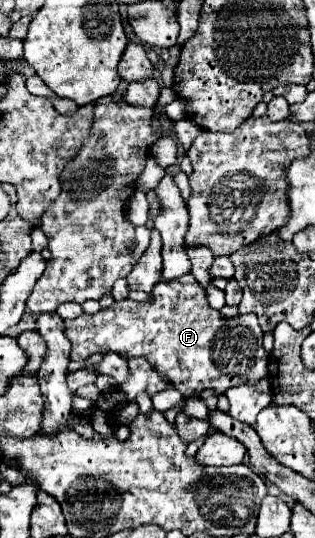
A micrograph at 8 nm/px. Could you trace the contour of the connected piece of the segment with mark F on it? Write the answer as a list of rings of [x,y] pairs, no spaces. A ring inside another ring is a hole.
[[[190,273],[178,277],[178,281],[160,281],[154,287],[154,301],[136,303],[124,299],[94,315],[82,313],[76,319],[68,319],[64,321],[64,333],[72,343],[72,361],[84,361],[88,355],[108,351],[122,353],[126,359],[146,357],[184,397],[204,389],[214,389],[222,395],[234,385],[254,383],[268,375],[268,355],[262,347],[258,317],[222,317],[220,311],[208,305],[202,285]]]

